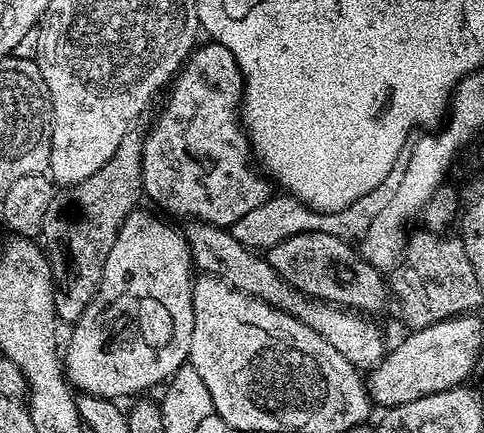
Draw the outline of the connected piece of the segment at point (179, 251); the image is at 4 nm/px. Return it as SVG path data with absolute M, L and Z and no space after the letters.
M135 209L130 212L120 225L112 253L108 253L98 292L73 324L70 344L64 347L64 370L75 388L118 401L121 395L132 397L156 383L165 384L184 366L190 358L194 324L194 279L190 267L190 245L181 230L177 231L172 224L165 223L150 211Z

